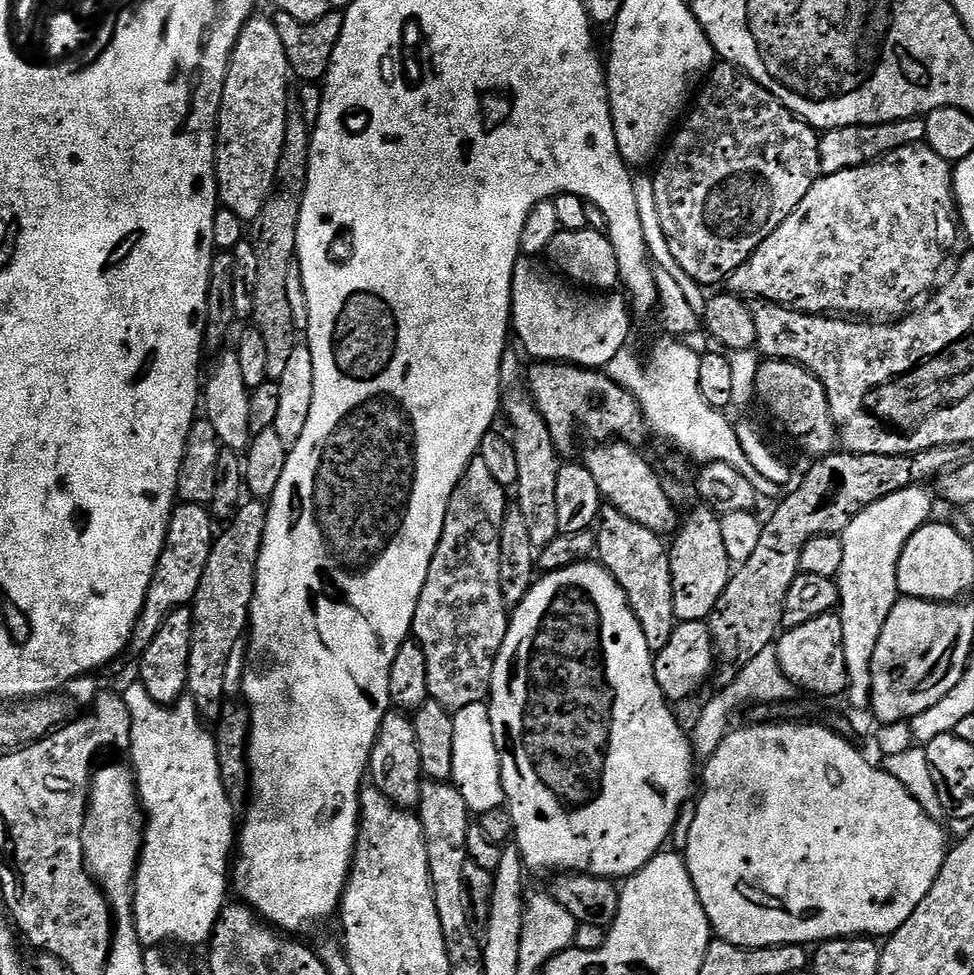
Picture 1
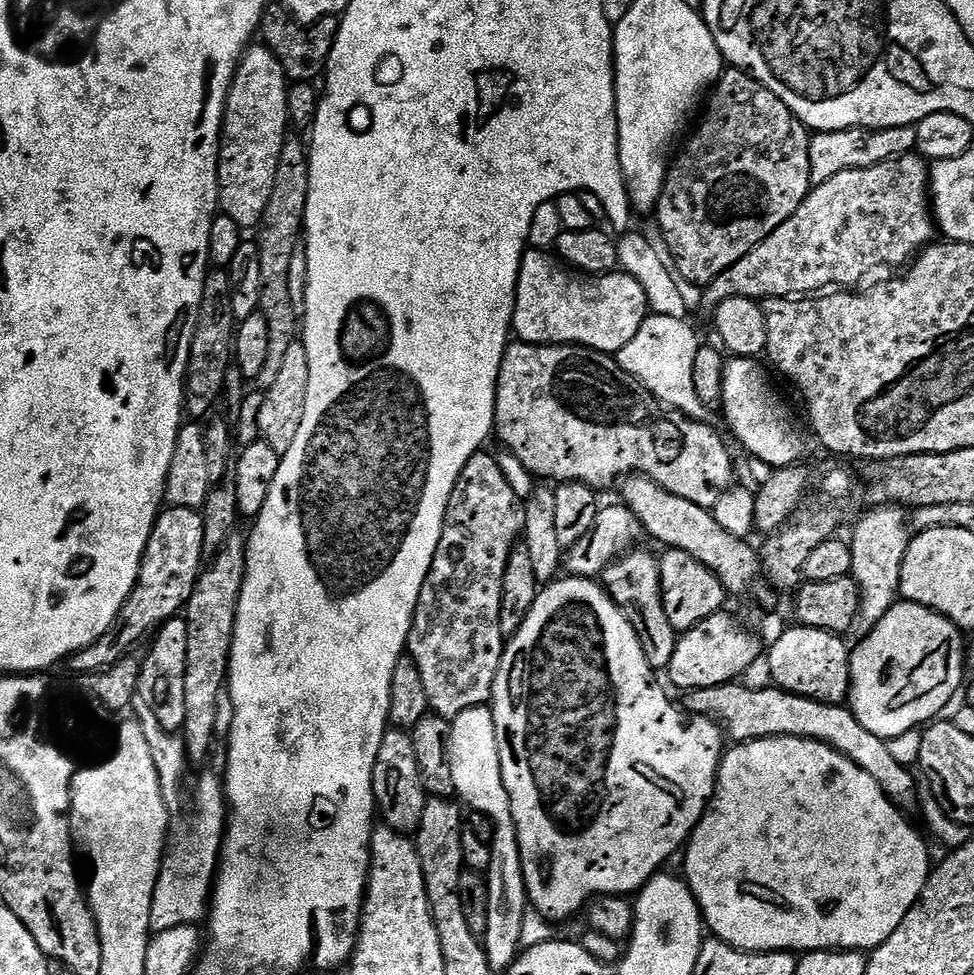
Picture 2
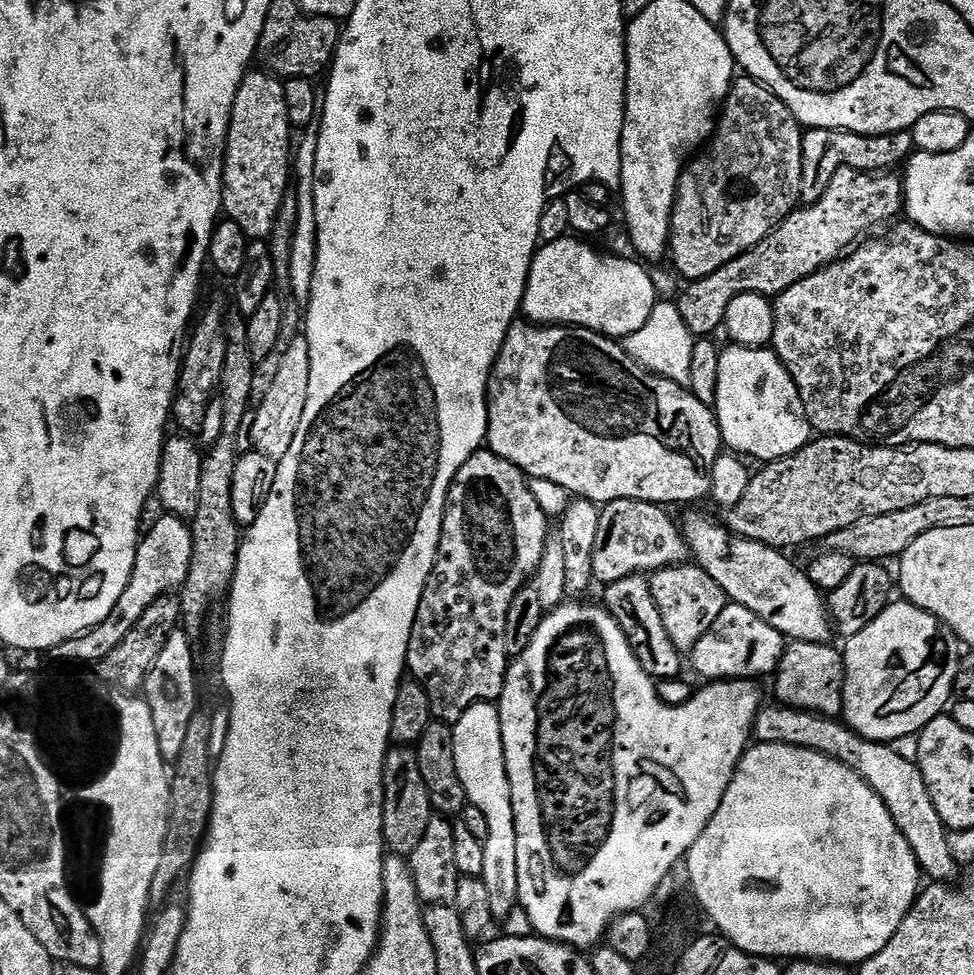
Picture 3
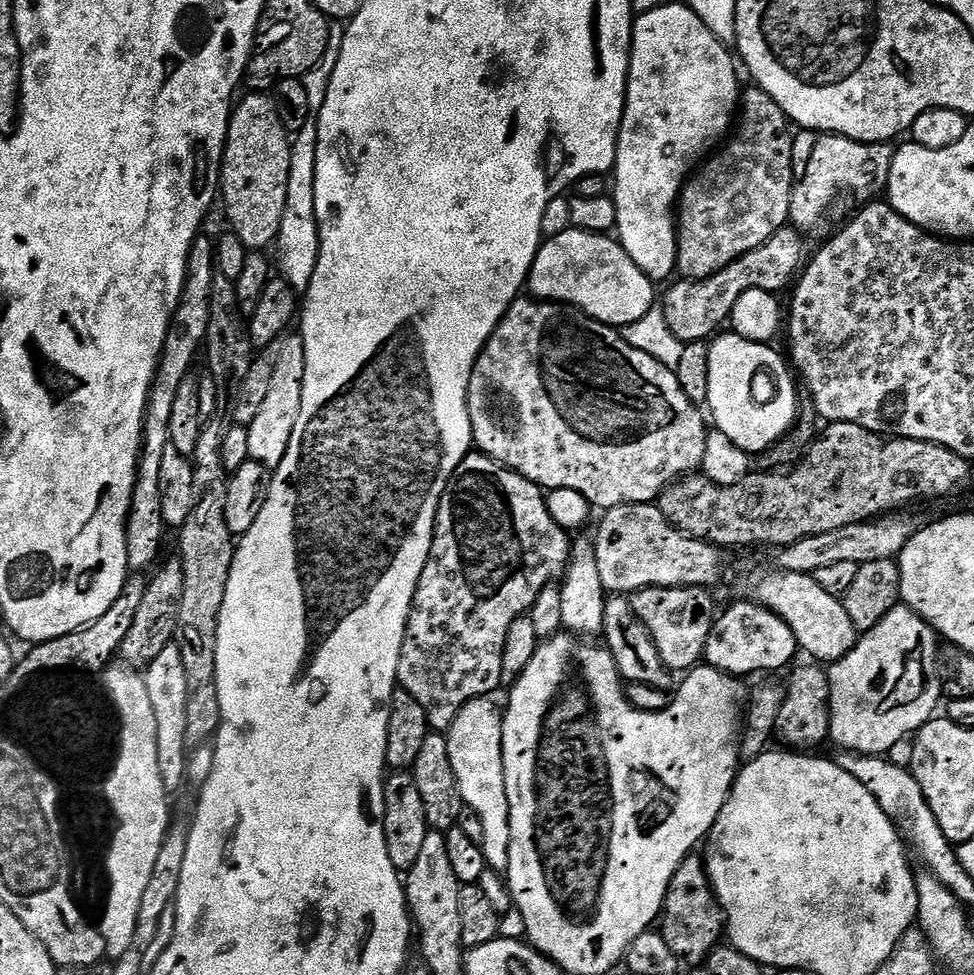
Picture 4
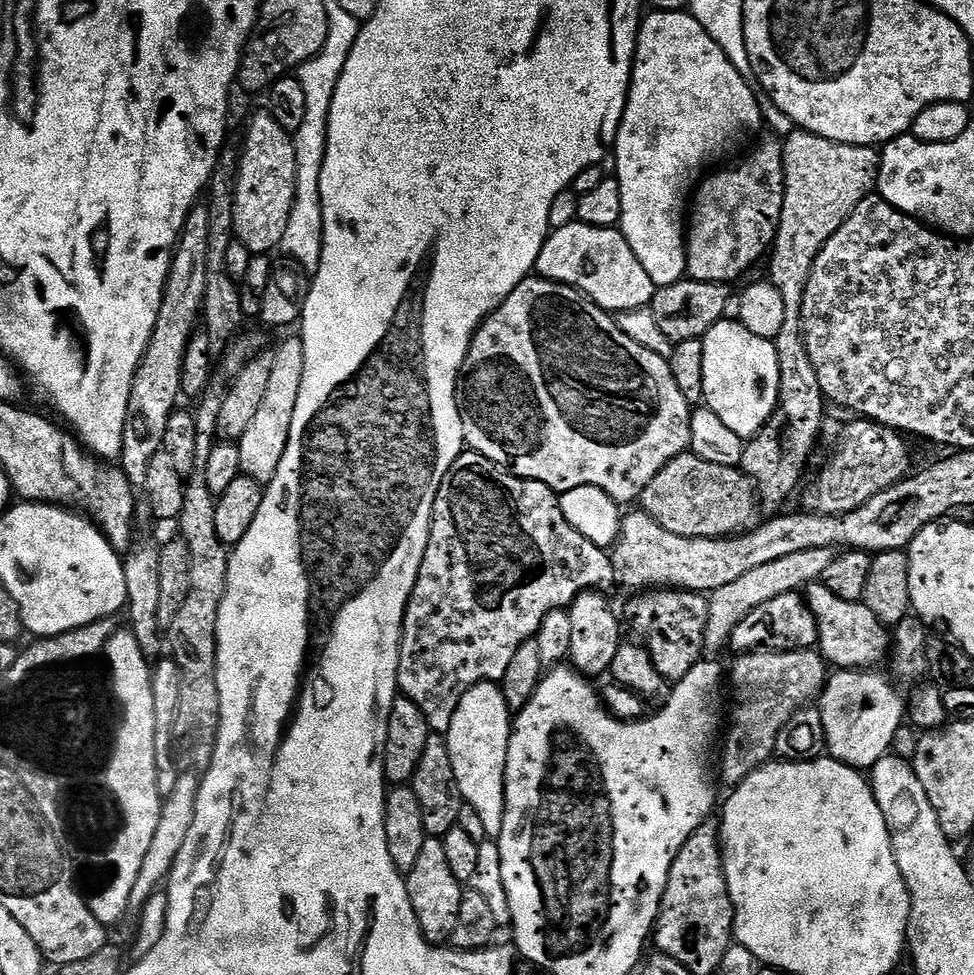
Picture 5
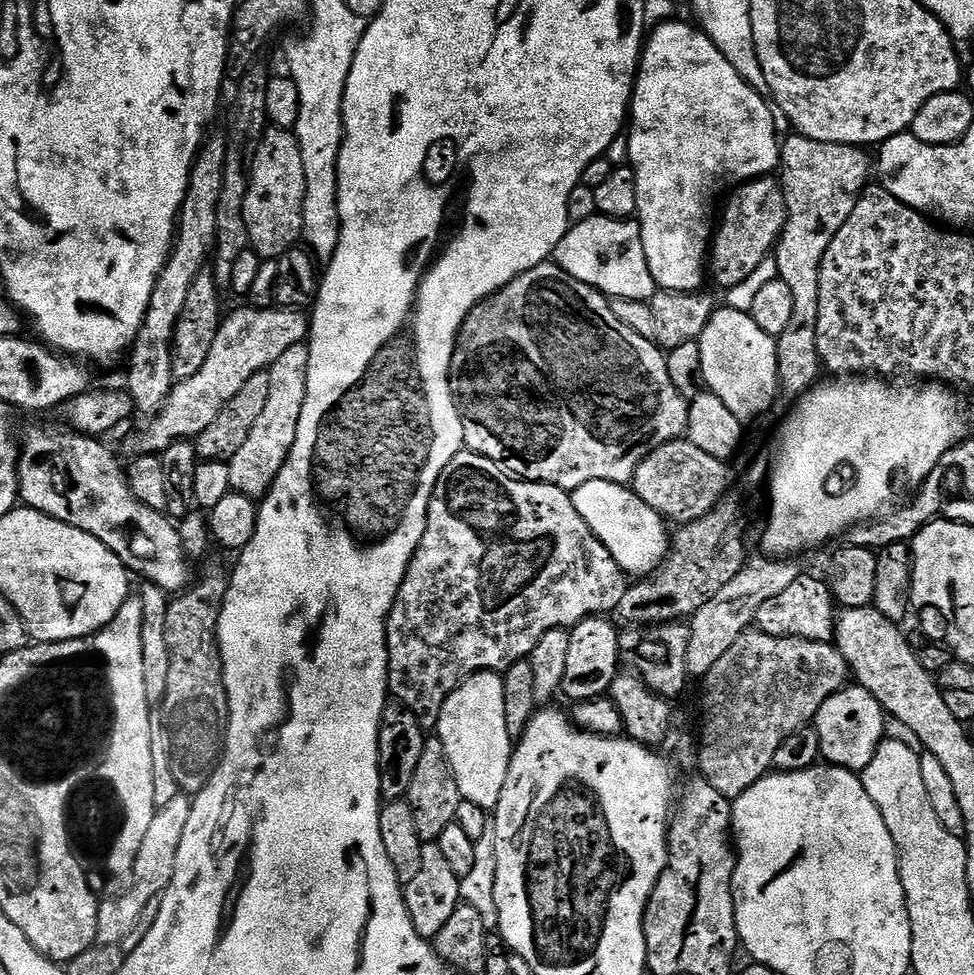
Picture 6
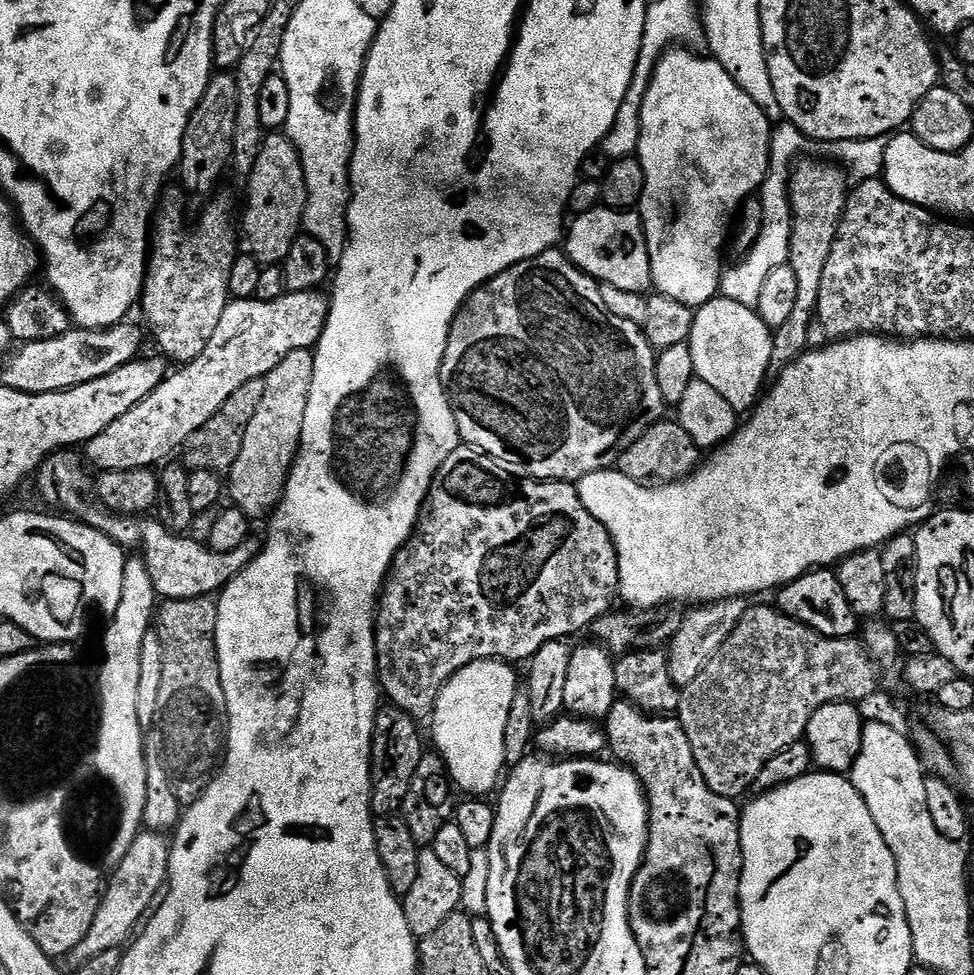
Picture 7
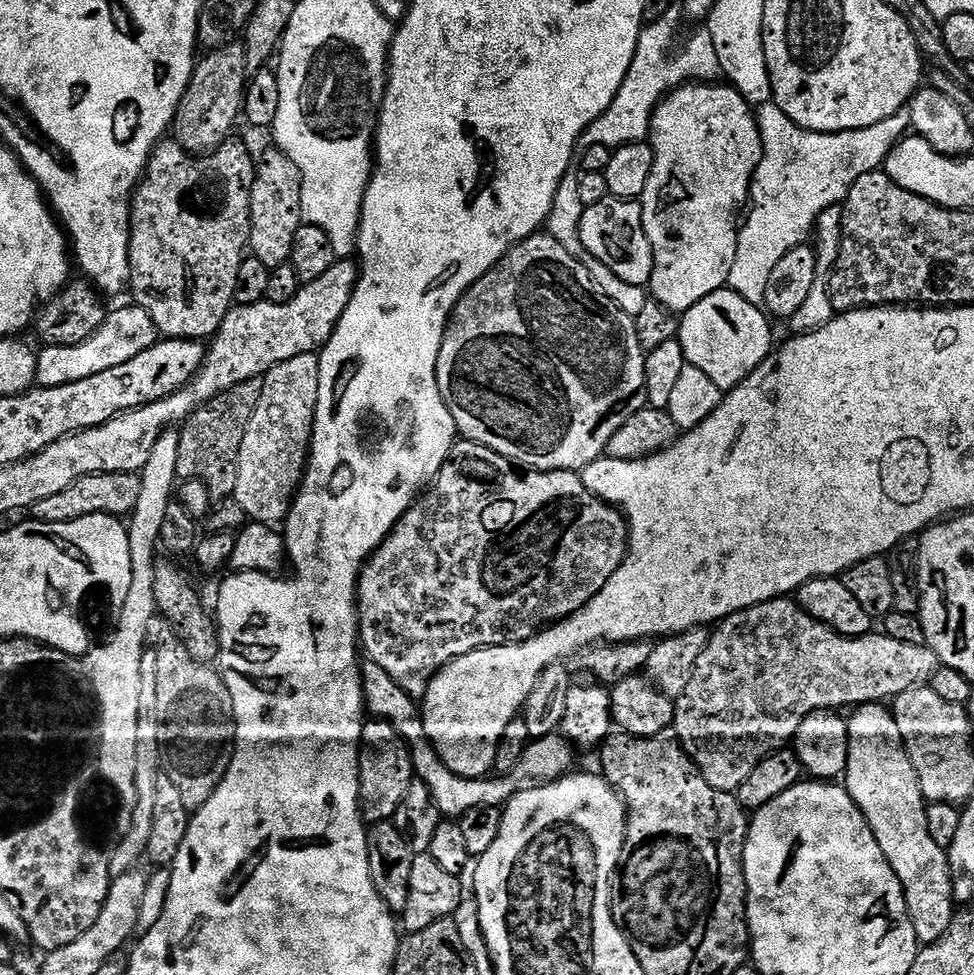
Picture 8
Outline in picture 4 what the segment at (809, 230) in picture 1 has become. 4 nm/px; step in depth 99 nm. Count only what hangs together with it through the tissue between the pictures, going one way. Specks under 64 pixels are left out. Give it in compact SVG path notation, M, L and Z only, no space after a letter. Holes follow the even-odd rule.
M795 227L779 228L765 244L742 254L742 258L718 270L718 274L708 276L705 280L680 278L669 283L668 293L665 296L663 293L662 296L662 305L666 323L670 330L674 330L674 336L684 345L699 340L711 341L731 321L734 302L738 302L738 298L746 294L746 290L783 293L783 288L788 283L788 287L793 283L794 277L801 271L806 260L804 240L799 235L803 236Z

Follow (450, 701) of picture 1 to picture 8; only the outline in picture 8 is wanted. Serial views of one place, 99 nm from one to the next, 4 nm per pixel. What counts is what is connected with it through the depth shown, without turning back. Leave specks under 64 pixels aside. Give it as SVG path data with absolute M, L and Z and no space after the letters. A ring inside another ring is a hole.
M461 439L453 444L452 451L448 454L448 461L440 468L440 472L436 475L436 479L432 481L430 487L406 510L406 514L402 514L400 521L392 527L392 533L377 546L376 551L368 557L364 567L360 570L360 582L358 585L358 599L356 601L356 609L360 612L360 643L362 652L371 663L382 666L382 670L386 670L386 674L390 674L390 678L394 678L394 682L398 682L398 686L402 686L402 690L406 690L406 694L410 694L412 699L420 702L423 701L426 690L430 686L430 682L435 678L436 673L441 668L447 666L452 660L456 660L460 656L470 654L479 648L489 648L490 646L502 646L503 644L521 644L529 640L531 636L535 636L545 626L551 626L557 620L564 620L567 616L572 616L578 610L582 610L582 606L586 606L590 602L590 598L594 598L594 594L598 594L606 586L606 582L610 582L610 578L614 578L614 574L622 566L622 562L628 556L628 541L630 533L628 530L628 522L623 512L613 504L608 504L605 500L600 500L590 490L586 490L586 486L580 481L579 475L575 472L534 472L531 470L517 470L512 461L508 460L502 454L498 454L494 450L490 450L486 446L476 444L472 440Z

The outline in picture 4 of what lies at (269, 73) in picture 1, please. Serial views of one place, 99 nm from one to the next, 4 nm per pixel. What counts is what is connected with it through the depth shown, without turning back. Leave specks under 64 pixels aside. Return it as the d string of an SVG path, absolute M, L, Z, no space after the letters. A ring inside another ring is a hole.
M256 90L244 101L237 103L228 120L228 143L224 146L224 162L220 170L220 188L222 189L222 204L228 215L231 231L250 250L264 250L275 245L276 235L282 226L282 214L286 210L286 182L290 182L290 154L292 140L290 133L283 128L279 120L278 110L271 95Z

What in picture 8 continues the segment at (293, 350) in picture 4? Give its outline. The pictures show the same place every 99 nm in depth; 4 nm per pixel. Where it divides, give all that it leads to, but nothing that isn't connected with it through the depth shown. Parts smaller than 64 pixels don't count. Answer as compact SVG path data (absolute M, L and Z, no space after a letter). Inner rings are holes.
M307 352L274 366L262 378L262 394L250 418L250 426L246 426L246 438L242 438L234 493L249 521L276 526L288 518L292 501L304 481L304 469L308 467L319 377L320 357Z

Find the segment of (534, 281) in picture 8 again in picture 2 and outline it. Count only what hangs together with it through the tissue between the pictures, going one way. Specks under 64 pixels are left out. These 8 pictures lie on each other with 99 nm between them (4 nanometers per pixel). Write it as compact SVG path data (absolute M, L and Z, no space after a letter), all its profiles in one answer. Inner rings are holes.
M512 342L509 343L508 348L504 351L504 357L502 358L502 366L500 367L500 373L498 374L498 382L496 383L496 422L494 425L494 436L495 439L500 439L504 443L503 447L514 454L514 458L518 458L518 462L522 462L522 466L527 472L531 472L533 477L540 478L540 476L545 476L545 481L548 482L582 482L586 486L595 488L597 490L603 490L603 488L608 488L616 479L619 481L621 478L627 478L633 474L643 474L648 477L649 480L658 482L658 486L662 486L670 494L678 494L678 498L686 498L686 502L694 502L698 506L703 508L712 509L714 505L722 498L725 492L729 488L733 487L734 480L732 480L732 456L728 453L728 448L724 445L724 440L711 428L708 424L700 424L704 422L697 422L695 419L689 418L683 414L669 414L662 407L659 400L652 395L650 390L646 390L646 386L642 386L638 381L634 379L630 374L626 374L626 370L622 370L622 366L618 366L615 355L609 354L607 352L599 352L593 348L582 348L578 344L526 344L523 342Z

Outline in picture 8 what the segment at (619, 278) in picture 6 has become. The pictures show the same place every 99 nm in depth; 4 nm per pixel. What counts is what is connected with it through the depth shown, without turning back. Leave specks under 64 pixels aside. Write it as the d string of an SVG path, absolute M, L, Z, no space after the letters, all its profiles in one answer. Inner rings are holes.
M613 200L598 202L598 206L585 208L580 223L580 237L584 251L590 253L602 266L614 270L622 282L639 288L651 285L654 274L654 250L642 222L642 210L635 200Z

